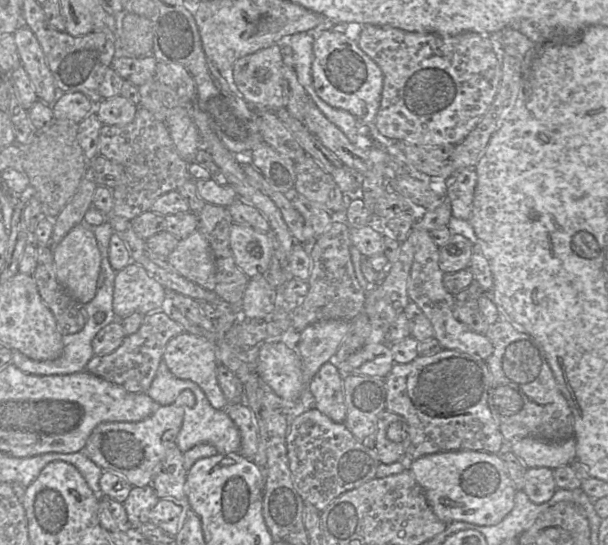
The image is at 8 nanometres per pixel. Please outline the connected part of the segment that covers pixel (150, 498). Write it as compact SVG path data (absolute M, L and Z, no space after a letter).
M152 486L133 487L127 499L122 503L129 526L138 529L142 523L148 522L149 512L159 500Z

